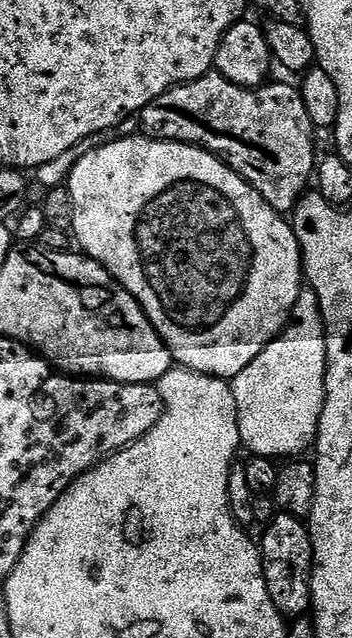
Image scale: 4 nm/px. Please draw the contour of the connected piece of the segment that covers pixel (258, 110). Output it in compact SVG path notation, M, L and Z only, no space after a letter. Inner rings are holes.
M217 70L211 71L203 76L201 80L191 80L189 84L180 84L177 88L171 88L169 92L164 93L154 103L143 108L140 113L141 135L147 136L149 140L171 140L177 144L195 144L197 148L205 148L206 151L213 152L215 156L225 160L227 166L233 172L240 173L261 194L264 202L268 202L268 206L272 206L283 214L293 213L294 209L298 207L298 203L300 203L311 187L312 177L316 172L316 157L314 158L314 135L316 135L316 129L313 122L308 118L308 110L304 106L304 98L301 91L295 85L293 88L290 84L274 83L267 83L260 88L241 88L232 82L228 82Z

